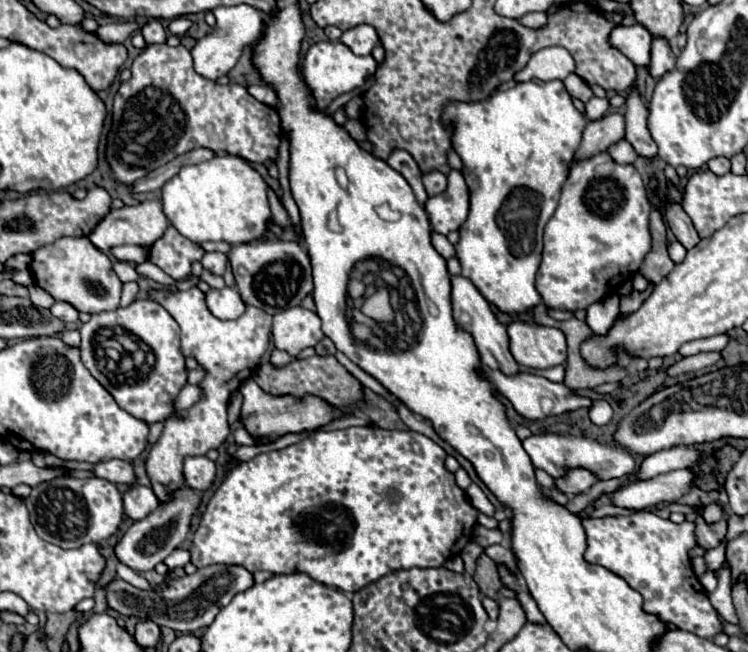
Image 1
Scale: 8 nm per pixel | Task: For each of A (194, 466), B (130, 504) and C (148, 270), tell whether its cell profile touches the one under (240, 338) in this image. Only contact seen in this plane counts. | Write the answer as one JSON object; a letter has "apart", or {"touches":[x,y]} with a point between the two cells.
{"A":{"touches":[183,462]},"B":{"touches":[154,493]},"C":{"touches":[174,289]}}

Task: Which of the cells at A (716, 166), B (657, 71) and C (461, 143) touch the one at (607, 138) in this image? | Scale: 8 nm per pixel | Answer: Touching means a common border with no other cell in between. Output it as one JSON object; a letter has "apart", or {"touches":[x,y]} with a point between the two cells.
{"A":"apart","B":"apart","C":{"touches":[578,145]}}

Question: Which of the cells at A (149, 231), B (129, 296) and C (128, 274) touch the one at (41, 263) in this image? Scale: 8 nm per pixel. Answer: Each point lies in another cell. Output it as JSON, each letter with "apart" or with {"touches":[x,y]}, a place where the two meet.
{"A":{"touches":[96,246]},"B":{"touches":[120,295]},"C":{"touches":[116,274]}}

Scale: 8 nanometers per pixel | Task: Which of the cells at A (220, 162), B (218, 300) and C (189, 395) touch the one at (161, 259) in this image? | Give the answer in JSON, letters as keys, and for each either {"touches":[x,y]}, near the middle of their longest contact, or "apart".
{"A":{"touches":[182,235]},"B":"apart","C":"apart"}

